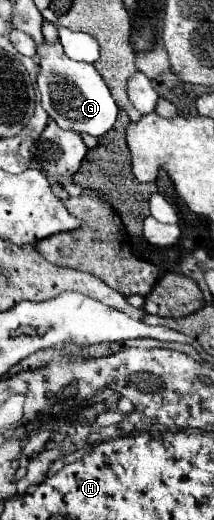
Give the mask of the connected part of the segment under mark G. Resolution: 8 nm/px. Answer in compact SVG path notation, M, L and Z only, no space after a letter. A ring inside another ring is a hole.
M44 41L42 45L36 47L40 63L38 63L38 91L42 95L42 107L44 111L62 127L62 129L70 129L76 133L88 133L92 137L100 137L106 131L112 129L116 115L118 115L118 107L104 83L104 79L100 77L100 73L94 69L94 65L84 63L84 61L74 61L70 59L60 41L48 43Z

